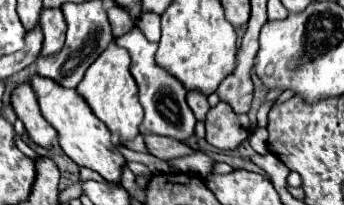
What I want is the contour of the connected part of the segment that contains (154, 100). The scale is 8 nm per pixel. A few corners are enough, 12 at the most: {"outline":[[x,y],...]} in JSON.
{"outline":[[138,26],[126,48],[144,106],[142,130],[186,140],[196,118],[186,92],[156,66],[156,42]]}

